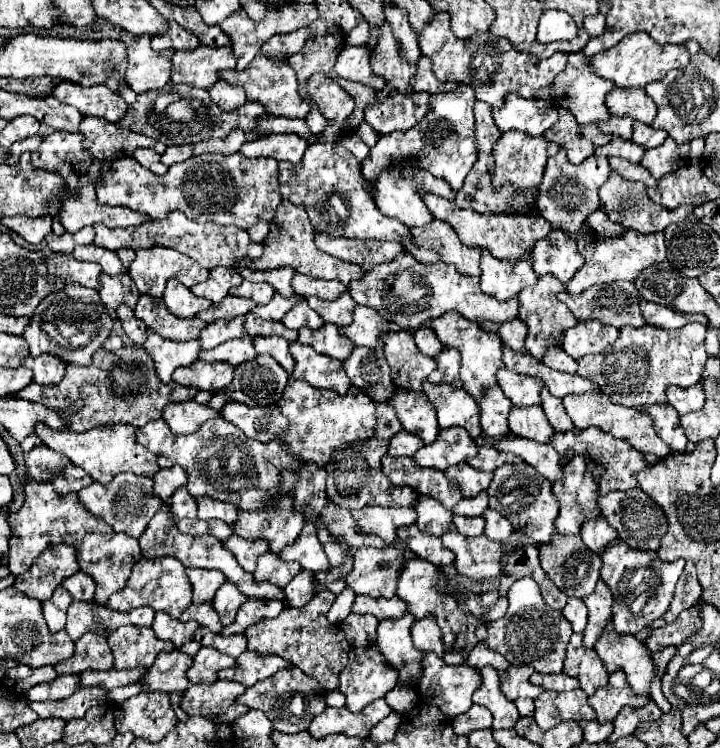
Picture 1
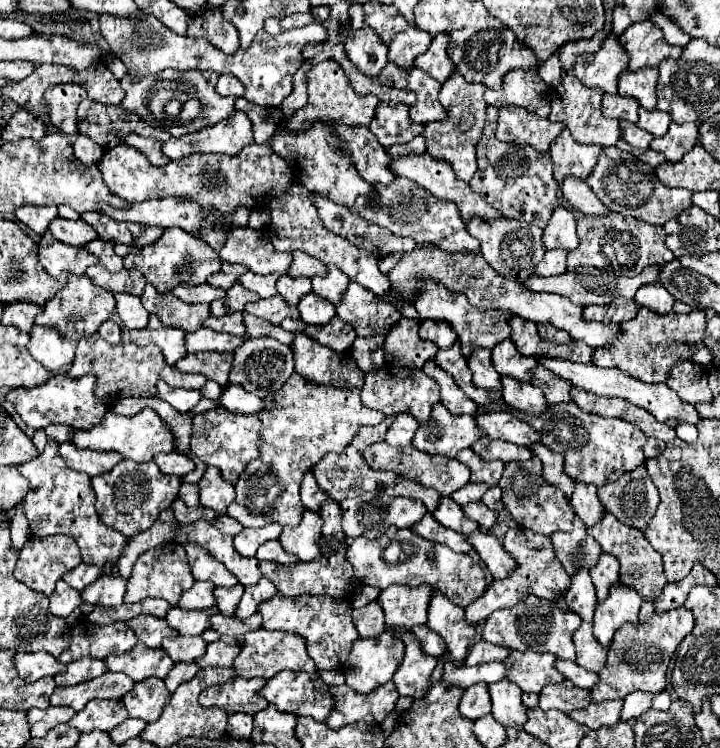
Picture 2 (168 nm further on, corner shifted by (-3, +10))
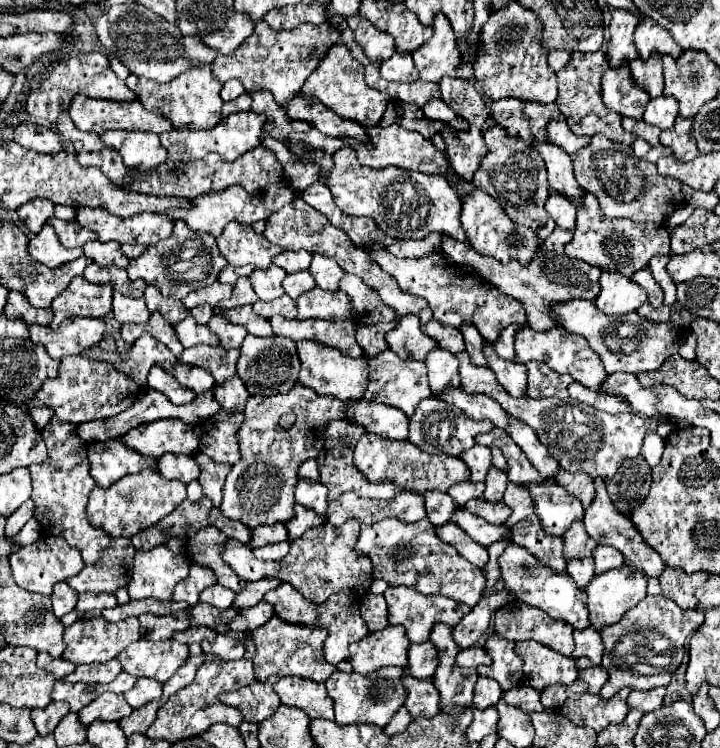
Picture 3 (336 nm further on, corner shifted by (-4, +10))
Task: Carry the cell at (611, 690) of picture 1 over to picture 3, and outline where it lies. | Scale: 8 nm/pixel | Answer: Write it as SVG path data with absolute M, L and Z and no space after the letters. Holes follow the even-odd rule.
M646 595L634 609L624 613L624 617L600 631L604 641L602 665L608 669L608 683L602 687L600 695L604 699L614 697L622 687L630 689L656 689L668 685L674 671L680 667L684 657L684 645L690 635L704 623L700 611L684 611L672 599L662 595Z

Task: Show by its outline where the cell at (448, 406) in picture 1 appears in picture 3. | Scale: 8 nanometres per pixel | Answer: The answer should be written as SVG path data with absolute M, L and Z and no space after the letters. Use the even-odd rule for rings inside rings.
M436 347L436 349L432 349L432 353L428 353L426 367L428 367L430 389L434 393L444 389L444 385L460 385L458 359L454 353L450 353L442 347Z

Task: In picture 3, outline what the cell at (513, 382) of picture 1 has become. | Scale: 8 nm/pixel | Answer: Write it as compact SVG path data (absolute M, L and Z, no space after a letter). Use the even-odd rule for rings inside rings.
M527 322L522 323L522 325L508 325L508 327L504 327L504 329L500 331L498 341L494 343L496 353L498 353L500 357L506 357L506 359L514 361L514 335L516 335L516 331L518 331L520 327L524 327L526 325L528 325Z

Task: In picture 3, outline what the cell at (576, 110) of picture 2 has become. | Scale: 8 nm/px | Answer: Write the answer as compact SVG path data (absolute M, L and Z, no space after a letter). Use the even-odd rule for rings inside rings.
M602 51L596 53L572 53L570 63L558 71L558 109L560 113L566 117L568 127L572 129L572 133L576 135L604 135L612 141L618 143L628 143L632 145L636 135L628 133L622 129L620 121L622 115L620 113L612 113L604 103L602 103L602 95L600 95L600 79L604 75L604 71L608 69L606 57Z

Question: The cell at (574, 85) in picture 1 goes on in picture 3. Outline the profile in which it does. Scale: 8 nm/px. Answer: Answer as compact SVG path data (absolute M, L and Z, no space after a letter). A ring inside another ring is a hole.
M624 9L612 11L612 23L610 23L610 45L608 45L608 65L612 69L620 67L624 61L632 61L638 57L638 49L634 45L634 29L642 19Z

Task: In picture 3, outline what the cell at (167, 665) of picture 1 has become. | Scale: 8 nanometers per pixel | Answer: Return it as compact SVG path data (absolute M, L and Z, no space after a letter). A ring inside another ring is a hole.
M190 627L190 629L186 629L186 631L180 631L180 633L174 633L172 637L176 639L176 641L184 641L184 643L200 643L200 641L214 641L216 639L216 631L212 631L212 629L206 629L206 627Z

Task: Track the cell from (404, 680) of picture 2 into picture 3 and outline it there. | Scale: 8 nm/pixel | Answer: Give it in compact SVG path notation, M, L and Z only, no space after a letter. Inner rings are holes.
M404 675L404 687L408 689L408 697L404 707L408 709L412 719L420 719L420 717L434 717L440 707L438 707L438 699L440 693L434 687L432 681L416 681L414 677Z

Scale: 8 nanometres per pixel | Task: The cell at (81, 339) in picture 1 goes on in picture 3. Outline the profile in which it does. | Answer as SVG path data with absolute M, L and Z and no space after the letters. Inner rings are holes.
M76 277L54 301L54 325L60 325L66 317L104 317L112 309L112 285L90 283L84 277Z

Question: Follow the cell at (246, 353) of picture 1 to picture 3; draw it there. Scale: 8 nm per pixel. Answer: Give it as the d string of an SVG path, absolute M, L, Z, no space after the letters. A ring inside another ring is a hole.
M186 317L178 325L174 325L174 331L176 331L176 335L178 335L178 339L184 347L192 347L192 345L198 345L198 343L218 345L218 341L220 341L216 335L212 335L208 325L198 325L194 321L194 317Z

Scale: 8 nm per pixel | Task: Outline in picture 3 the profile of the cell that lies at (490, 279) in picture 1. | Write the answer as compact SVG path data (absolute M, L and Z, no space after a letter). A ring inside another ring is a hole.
M474 189L472 193L468 193L468 197L464 197L462 201L462 227L466 231L468 243L482 255L490 255L498 261L510 261L510 259L518 259L520 263L528 263L534 253L536 253L536 233L532 233L532 229L526 229L522 225L516 225L510 221L510 217L504 213L504 209L500 209L500 203L490 197L484 189Z

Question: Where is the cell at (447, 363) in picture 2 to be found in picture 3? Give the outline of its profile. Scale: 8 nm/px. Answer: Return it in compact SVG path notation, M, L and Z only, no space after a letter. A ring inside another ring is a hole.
M466 351L458 353L456 357L460 357L460 377L462 377L462 387L466 389L466 393L488 395L494 401L498 401L506 413L528 423L536 431L538 439L548 447L552 457L560 463L562 469L570 473L584 471L592 479L596 477L608 479L616 473L624 457L636 457L642 451L642 441L646 437L646 421L640 415L634 415L634 413L610 415L604 411L596 411L580 401L558 399L558 397L544 399L544 401L536 401L526 395L512 397L498 383L492 369L472 365Z

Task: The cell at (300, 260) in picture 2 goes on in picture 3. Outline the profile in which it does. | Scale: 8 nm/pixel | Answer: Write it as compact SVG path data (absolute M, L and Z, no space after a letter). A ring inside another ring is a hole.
M282 251L280 255L274 257L274 265L282 267L286 273L296 273L302 269L308 269L312 261L312 255L308 255L306 251Z

